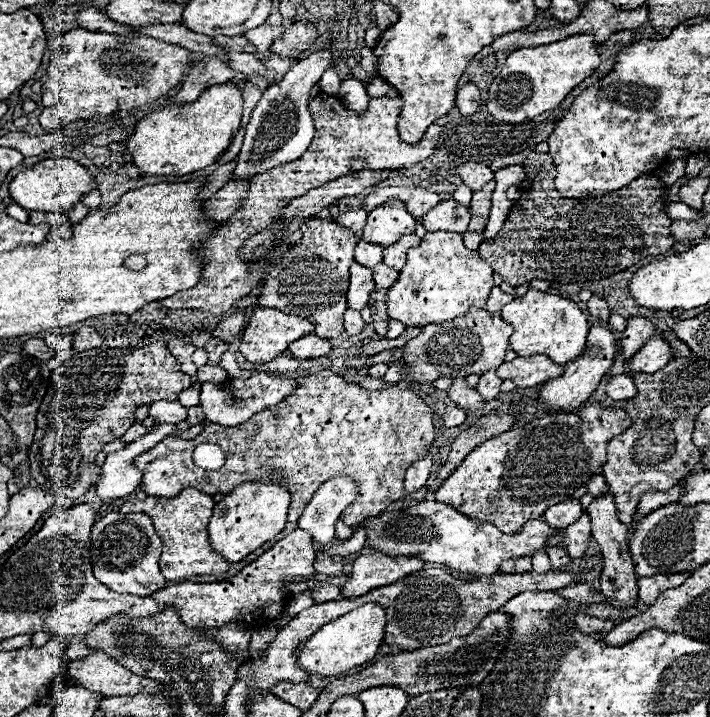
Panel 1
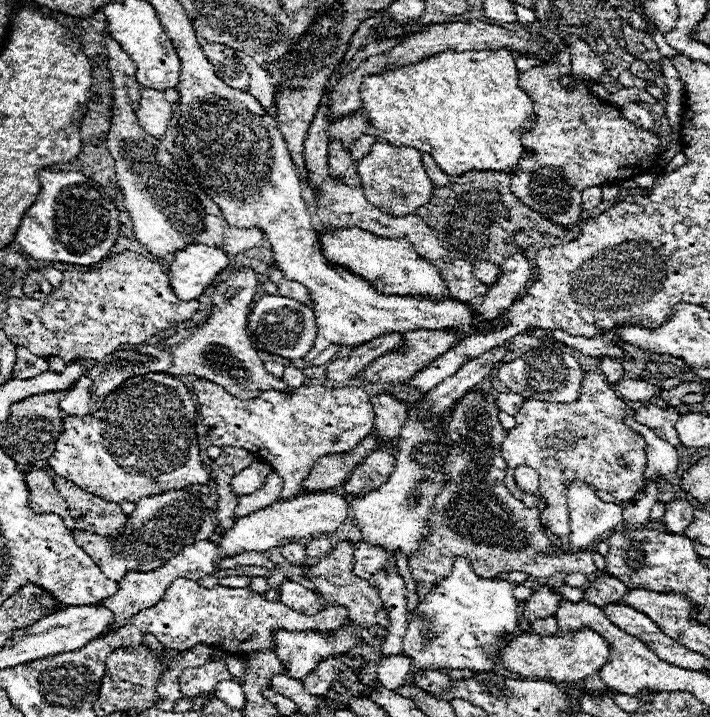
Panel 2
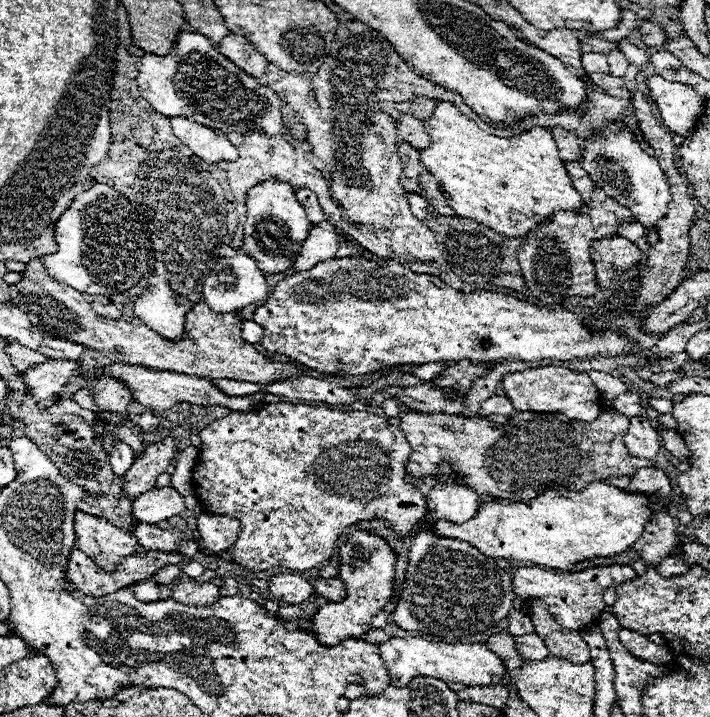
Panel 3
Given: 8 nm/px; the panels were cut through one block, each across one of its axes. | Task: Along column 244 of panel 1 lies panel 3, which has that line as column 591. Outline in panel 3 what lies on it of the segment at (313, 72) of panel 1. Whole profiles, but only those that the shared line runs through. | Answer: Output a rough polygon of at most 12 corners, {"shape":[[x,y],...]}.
{"shape":[[622,122],[582,144],[582,168],[644,226],[672,200]]}

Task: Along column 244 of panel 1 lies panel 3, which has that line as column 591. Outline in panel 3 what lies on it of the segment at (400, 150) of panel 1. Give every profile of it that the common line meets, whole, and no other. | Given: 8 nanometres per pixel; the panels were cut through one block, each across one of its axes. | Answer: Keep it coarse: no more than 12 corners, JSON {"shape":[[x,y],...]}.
{"shape":[[594,186],[590,204],[532,228],[518,252],[544,304],[596,292],[592,240],[632,212]]}

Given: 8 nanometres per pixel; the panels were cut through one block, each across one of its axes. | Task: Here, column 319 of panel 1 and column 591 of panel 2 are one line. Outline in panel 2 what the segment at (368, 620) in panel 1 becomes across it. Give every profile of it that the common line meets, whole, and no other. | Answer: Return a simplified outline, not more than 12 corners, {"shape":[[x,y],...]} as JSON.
{"shape":[[592,630],[524,634],[498,658],[522,678],[580,682],[610,648]]}

